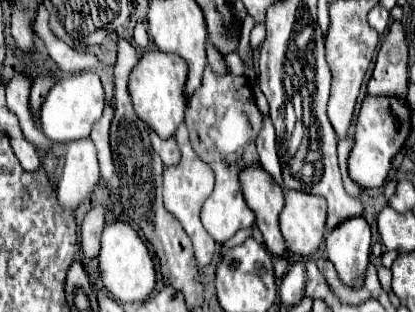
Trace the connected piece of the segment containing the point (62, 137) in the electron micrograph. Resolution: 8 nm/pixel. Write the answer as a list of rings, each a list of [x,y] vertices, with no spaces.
[[[81,71],[55,81],[39,109],[39,129],[51,143],[85,139],[103,113],[103,85],[95,71]]]

